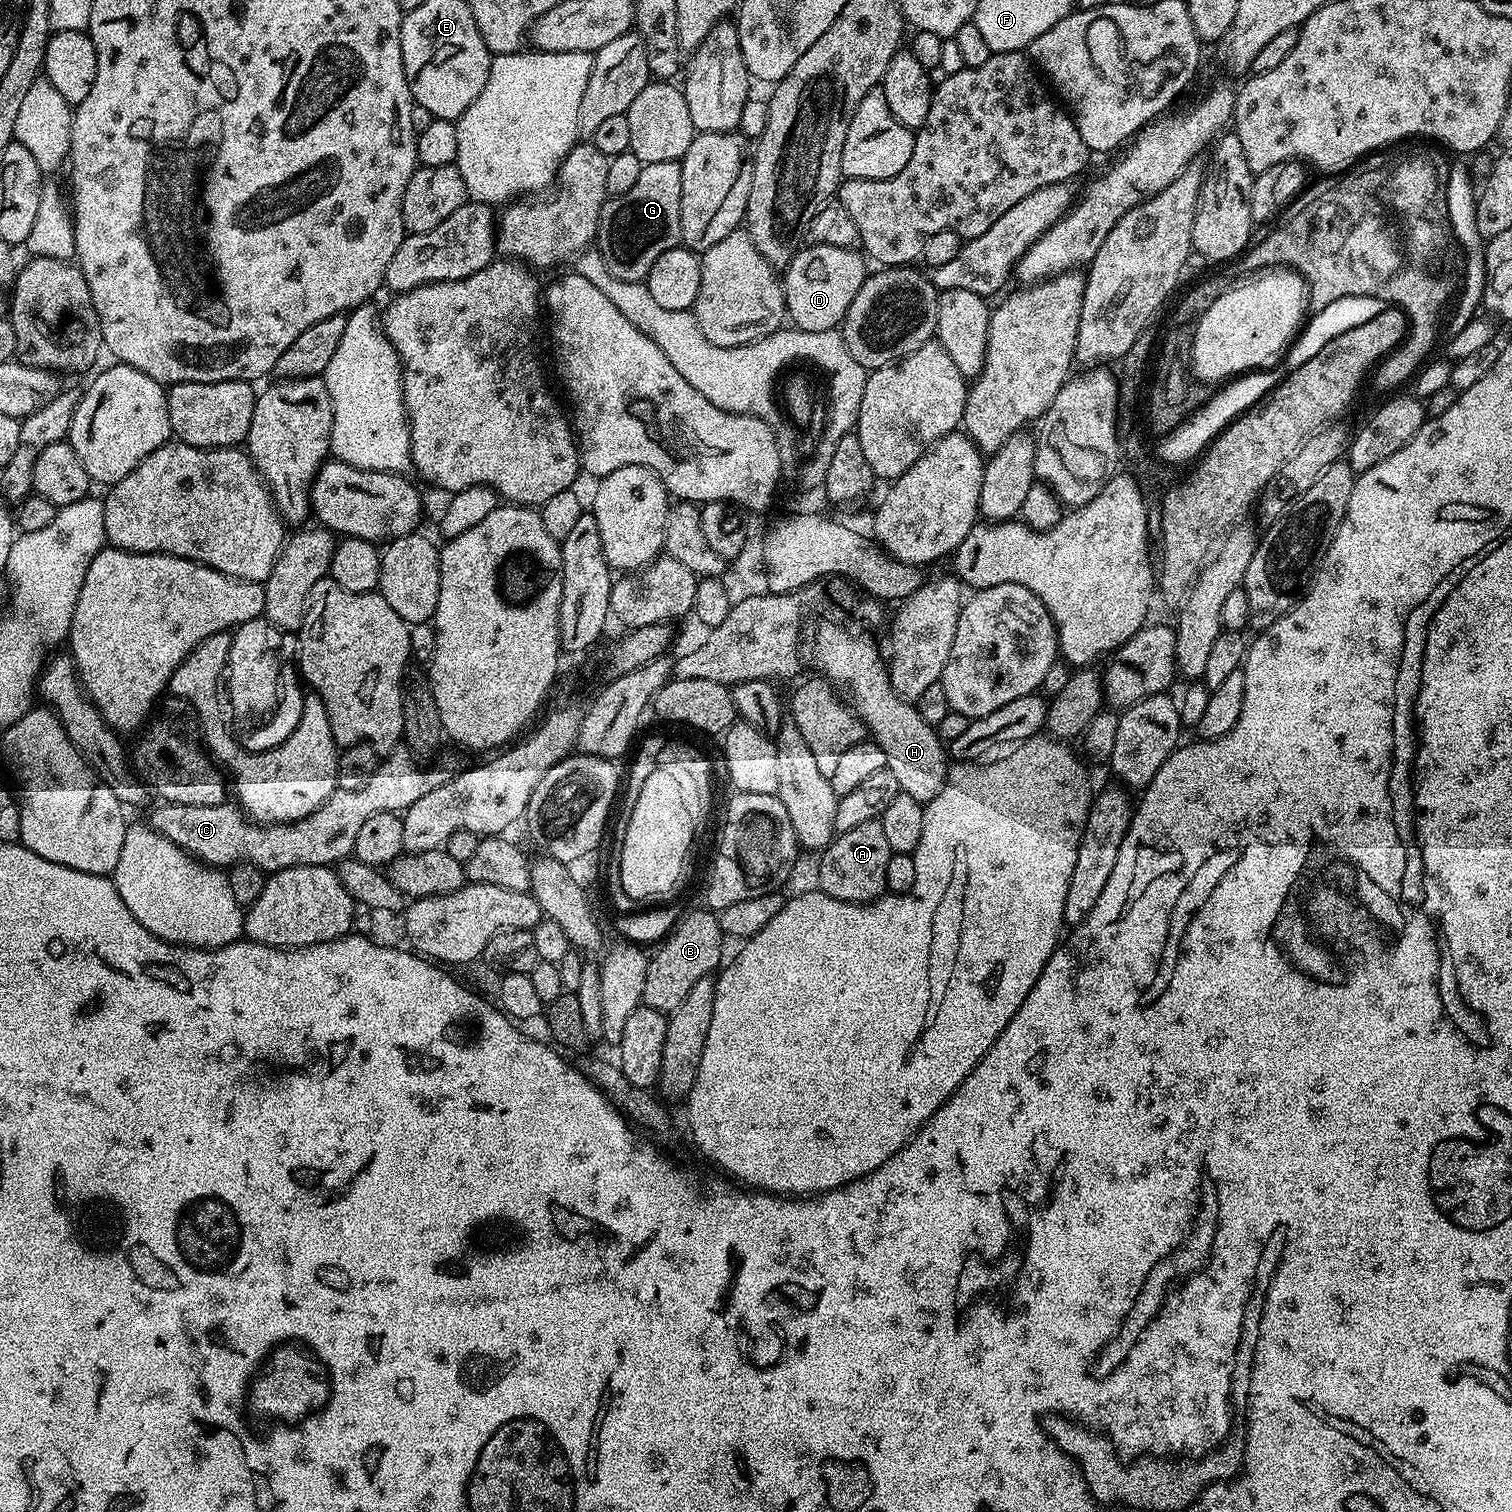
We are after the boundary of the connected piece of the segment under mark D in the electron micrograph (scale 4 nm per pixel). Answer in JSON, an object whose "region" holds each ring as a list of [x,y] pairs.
{"region":[[[825,244],[801,247],[782,272],[787,319],[803,332],[830,332],[839,329],[844,323],[844,315],[850,310],[850,302],[854,302],[854,294],[858,294],[864,281],[864,264],[866,265],[865,257],[850,248]]]}

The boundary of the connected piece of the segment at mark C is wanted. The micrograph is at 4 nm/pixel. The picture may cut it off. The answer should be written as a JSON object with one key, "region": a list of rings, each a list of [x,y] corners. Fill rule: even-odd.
{"region":[[[397,747],[381,759],[378,770],[374,770],[370,782],[366,782],[362,790],[337,790],[318,810],[314,810],[314,814],[292,824],[257,826],[232,802],[218,806],[164,802],[146,820],[158,834],[170,838],[170,842],[201,864],[221,870],[228,870],[244,861],[251,861],[265,874],[294,866],[336,866],[353,855],[358,830],[362,830],[363,824],[373,814],[403,813],[404,809],[414,806],[422,794],[430,794],[430,790],[444,783],[445,773],[427,772],[416,763],[417,757],[407,747]]]}

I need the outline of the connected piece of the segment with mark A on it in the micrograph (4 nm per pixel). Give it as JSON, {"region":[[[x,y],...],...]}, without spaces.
{"region":[[[880,820],[862,822],[862,826],[854,826],[850,830],[839,833],[826,848],[819,853],[820,869],[818,870],[821,884],[819,891],[825,892],[830,898],[838,898],[842,902],[851,904],[871,904],[885,895],[888,883],[886,882],[886,866],[890,863],[893,852],[890,842],[886,842],[886,833],[882,830]]]}

